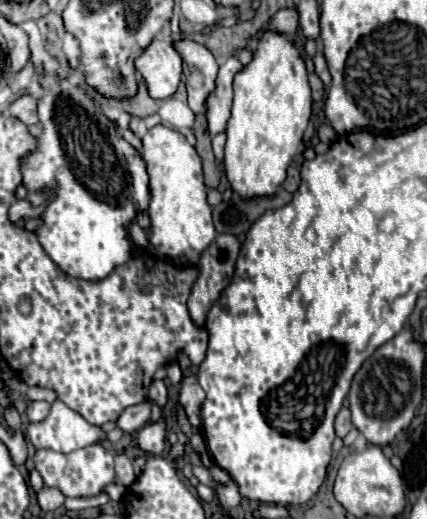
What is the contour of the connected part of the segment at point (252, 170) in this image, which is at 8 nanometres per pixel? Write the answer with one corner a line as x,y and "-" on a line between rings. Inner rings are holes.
264,30
262,36
258,38
258,46
252,54
252,60
246,66
242,66
242,70
234,76
234,106
226,126
228,140
226,140
224,168
232,188
240,196
254,198
276,194
278,186
286,178
286,168
300,146
310,114
312,114
312,98
310,98
308,72
298,46
280,32

